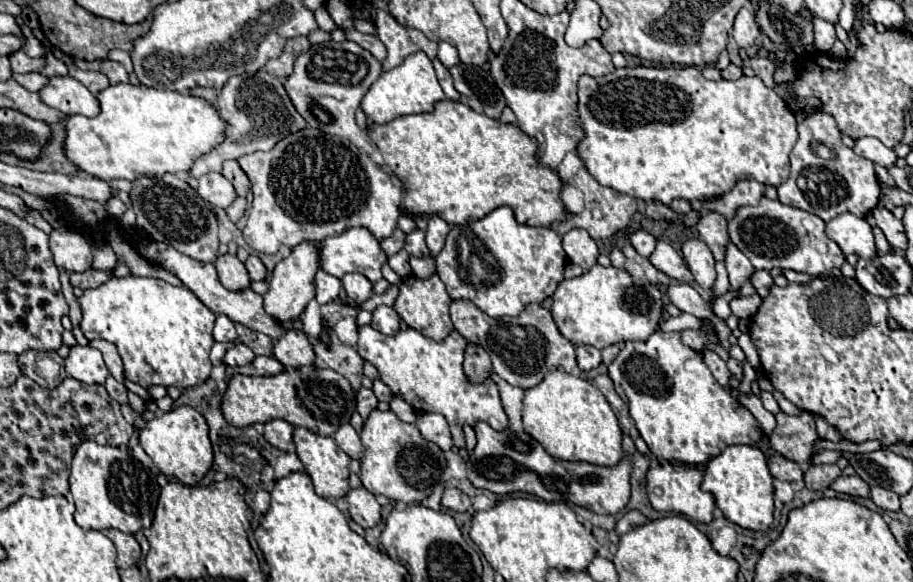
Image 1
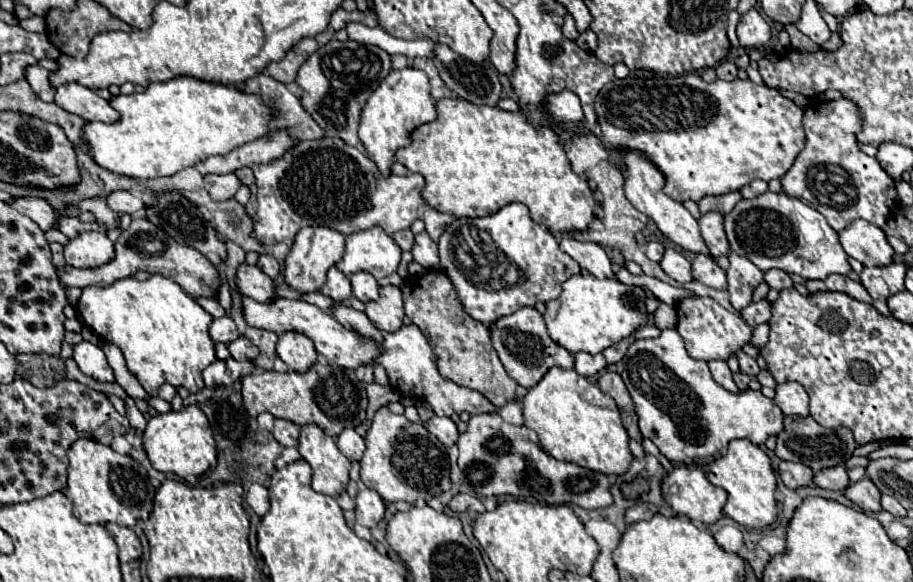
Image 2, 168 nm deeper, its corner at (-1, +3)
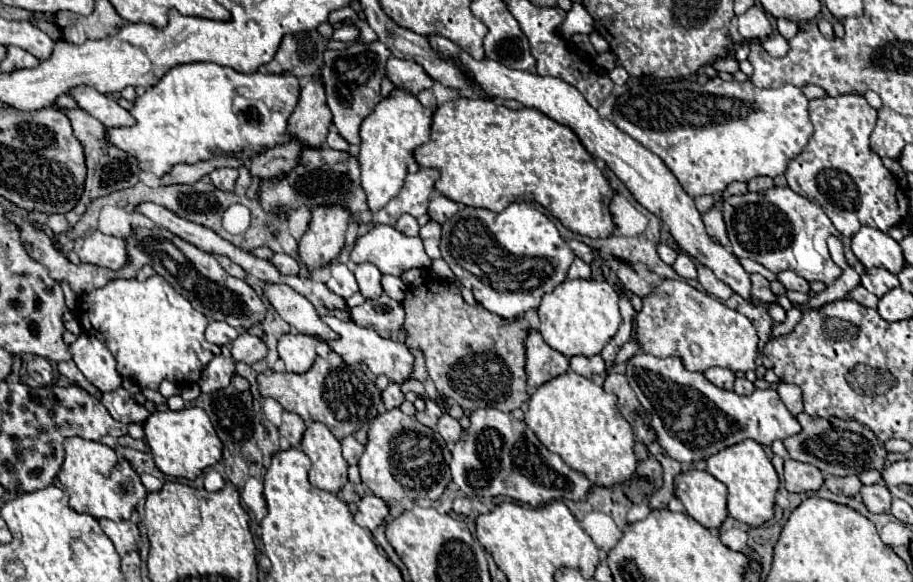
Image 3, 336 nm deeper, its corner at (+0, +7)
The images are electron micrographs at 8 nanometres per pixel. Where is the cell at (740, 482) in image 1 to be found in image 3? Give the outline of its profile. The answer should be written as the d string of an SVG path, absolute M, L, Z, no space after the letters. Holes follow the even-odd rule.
M746 439L726 447L708 459L708 471L728 487L728 513L752 527L760 527L774 517L774 495L778 491L778 475L762 445Z

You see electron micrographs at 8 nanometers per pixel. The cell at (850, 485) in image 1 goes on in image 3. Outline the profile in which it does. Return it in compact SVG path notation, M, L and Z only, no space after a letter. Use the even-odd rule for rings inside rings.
M884 483L872 485L872 487L862 487L860 491L864 505L872 511L872 513L886 513L890 509L890 501L892 501L892 493L886 489Z

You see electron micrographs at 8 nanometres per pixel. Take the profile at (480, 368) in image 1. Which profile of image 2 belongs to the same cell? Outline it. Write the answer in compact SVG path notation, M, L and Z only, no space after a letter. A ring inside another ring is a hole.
M431 269L425 275L411 279L411 285L403 283L401 289L403 289L403 297L405 297L405 313L429 339L429 343L439 359L437 361L439 373L445 379L479 391L497 409L503 407L509 399L515 399L517 383L507 375L507 371L503 369L503 365L495 353L491 339L489 339L489 327L471 319L461 309L461 305L455 299L453 285L443 271Z

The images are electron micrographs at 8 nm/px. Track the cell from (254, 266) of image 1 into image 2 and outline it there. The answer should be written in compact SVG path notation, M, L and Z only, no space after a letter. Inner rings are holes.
M259 255L259 261L257 261L257 267L263 269L263 273L267 273L271 279L279 277L279 263L271 257L271 255Z

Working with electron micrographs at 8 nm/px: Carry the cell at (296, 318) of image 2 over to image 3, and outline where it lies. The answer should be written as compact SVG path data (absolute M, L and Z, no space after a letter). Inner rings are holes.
M322 317L322 321L340 335L338 341L330 341L330 349L338 355L342 355L342 359L350 365L356 365L356 363L366 363L368 369L374 373L374 375L386 375L392 383L398 383L402 385L404 381L410 379L412 375L412 367L414 367L414 355L412 351L404 345L404 343L398 343L398 341L392 341L392 339L384 339L380 337L378 333L374 333L372 329L364 329L364 327L358 327L354 321L342 321L342 319L336 319L336 317Z

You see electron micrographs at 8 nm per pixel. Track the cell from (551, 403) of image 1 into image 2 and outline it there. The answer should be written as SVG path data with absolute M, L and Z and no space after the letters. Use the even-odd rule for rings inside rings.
M551 367L523 397L523 415L525 427L533 429L541 439L541 447L559 461L575 461L605 475L621 475L633 461L629 435L621 425L615 401L573 369Z

